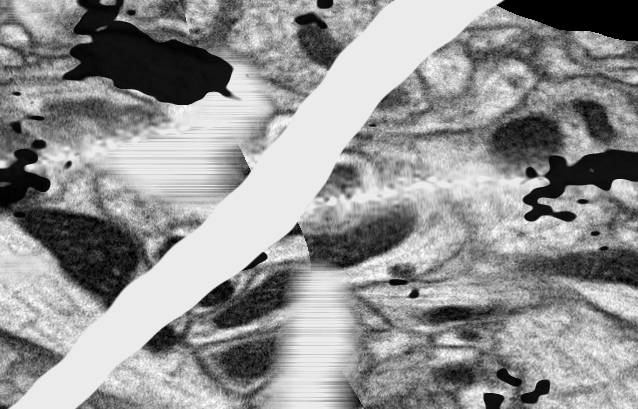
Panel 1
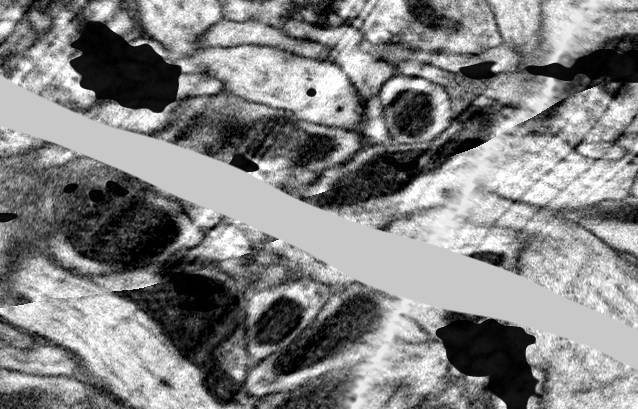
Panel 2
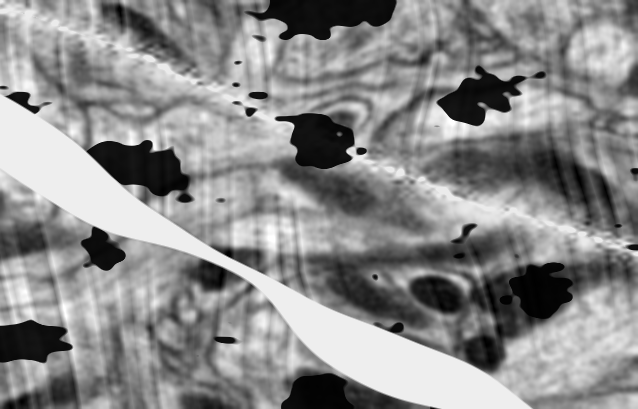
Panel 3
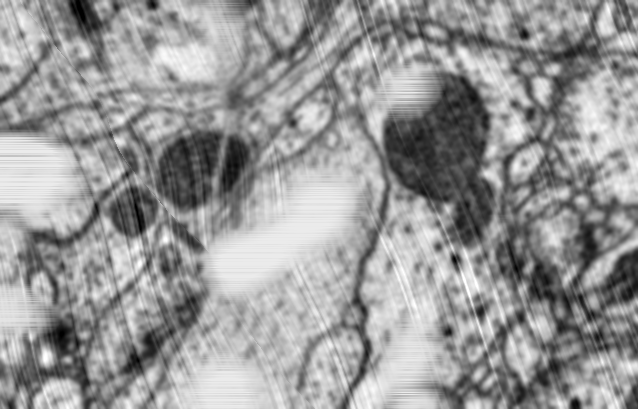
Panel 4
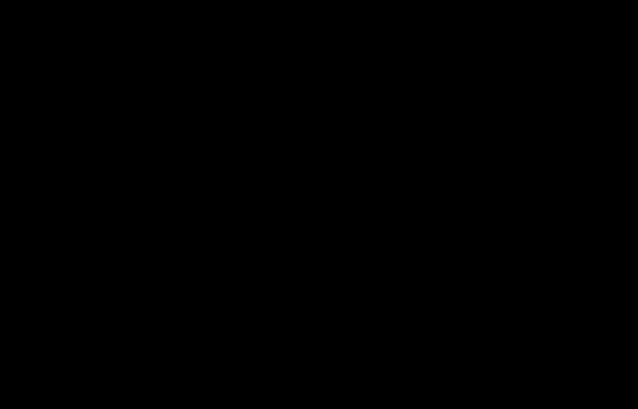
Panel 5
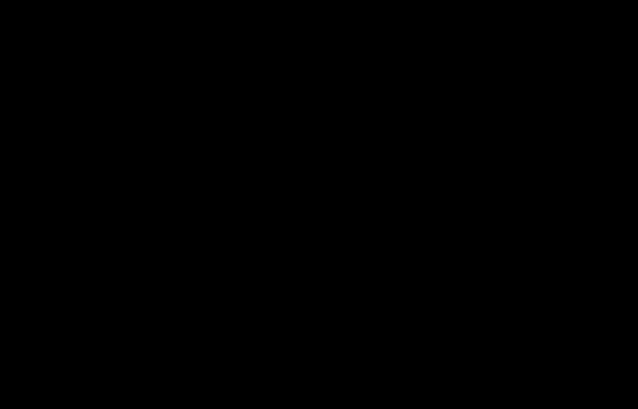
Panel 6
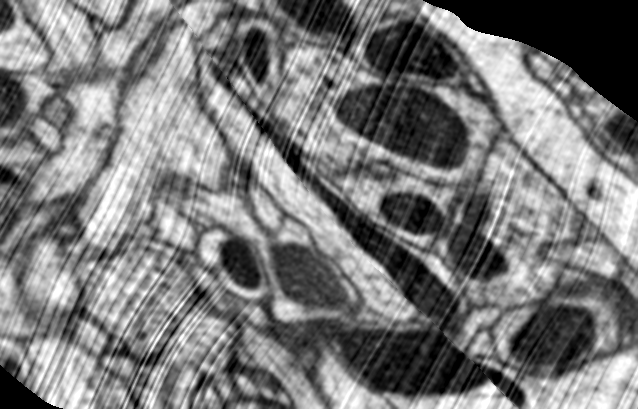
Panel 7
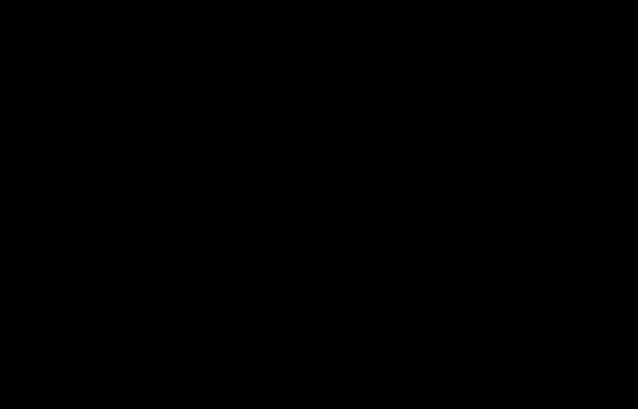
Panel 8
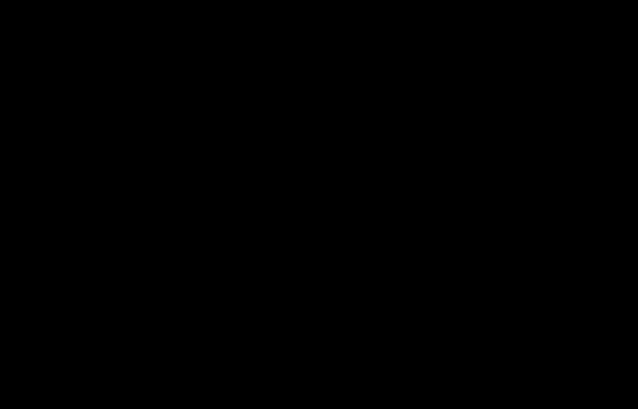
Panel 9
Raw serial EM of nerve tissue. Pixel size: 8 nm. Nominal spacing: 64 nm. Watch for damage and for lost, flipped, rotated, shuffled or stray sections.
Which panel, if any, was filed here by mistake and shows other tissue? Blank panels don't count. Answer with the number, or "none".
4

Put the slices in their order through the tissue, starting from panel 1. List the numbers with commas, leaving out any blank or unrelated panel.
1, 2, 3, 7

